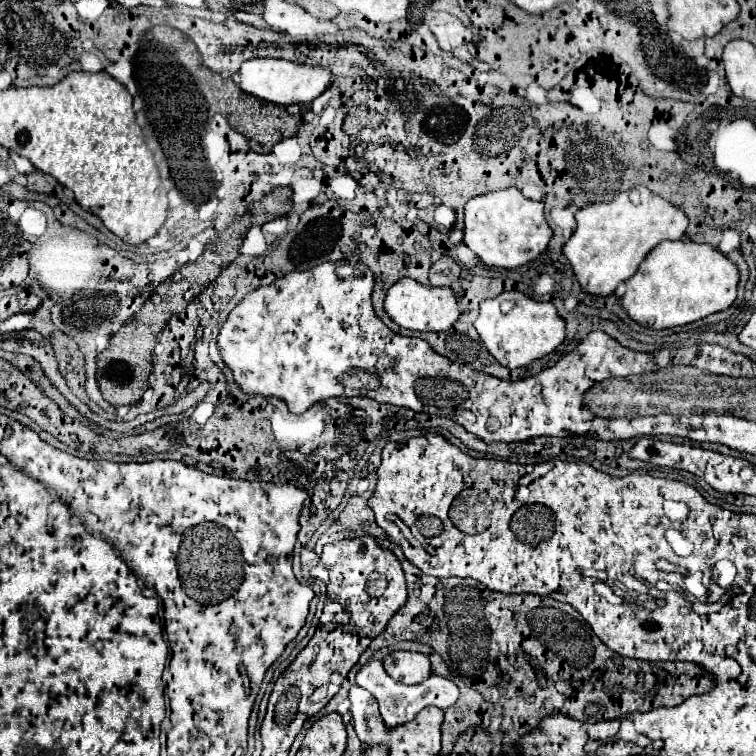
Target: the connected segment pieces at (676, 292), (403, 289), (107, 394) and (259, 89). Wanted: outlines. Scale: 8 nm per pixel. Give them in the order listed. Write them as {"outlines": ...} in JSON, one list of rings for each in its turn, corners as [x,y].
{"outlines":[[[[670,240],[656,246],[638,272],[626,280],[622,306],[632,320],[656,330],[684,326],[730,308],[736,300],[738,282],[740,272],[736,264],[714,246],[692,240]]],[[[398,280],[386,294],[384,308],[388,316],[402,328],[420,332],[442,332],[448,330],[460,316],[458,300],[452,288],[432,288],[426,284],[416,284],[416,280]]],[[[128,322],[118,332],[114,332],[108,342],[108,348],[98,354],[98,384],[104,400],[108,400],[112,406],[136,404],[148,390],[148,376],[152,372],[152,354],[158,334],[160,330],[144,330]]],[[[252,58],[240,66],[240,88],[246,94],[272,104],[308,104],[318,98],[332,80],[330,68],[288,62],[284,58]]]]}

